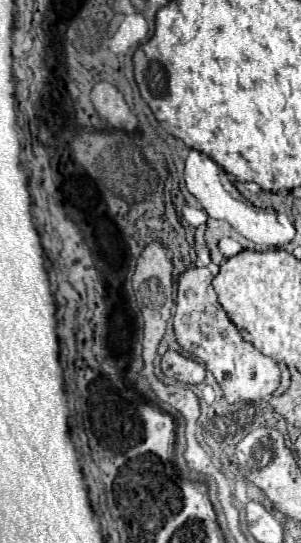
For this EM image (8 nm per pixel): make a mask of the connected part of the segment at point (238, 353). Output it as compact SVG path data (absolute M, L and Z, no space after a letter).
M191 267L179 279L177 291L177 311L173 317L173 327L177 343L191 355L205 361L207 369L215 375L217 383L225 391L229 403L257 401L271 395L279 387L281 371L277 361L261 355L251 343L247 343L225 309L221 307L217 293L213 289L213 273L207 267Z

